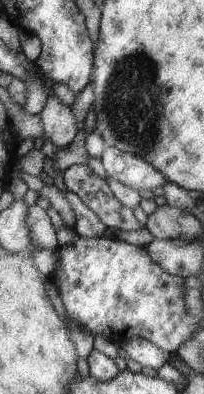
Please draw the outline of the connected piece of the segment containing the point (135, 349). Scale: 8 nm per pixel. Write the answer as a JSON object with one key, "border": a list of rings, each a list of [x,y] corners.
{"border":[[[141,336],[127,340],[121,351],[127,359],[136,360],[143,368],[153,368],[153,370],[161,368],[171,358],[170,353],[166,353]]]}

